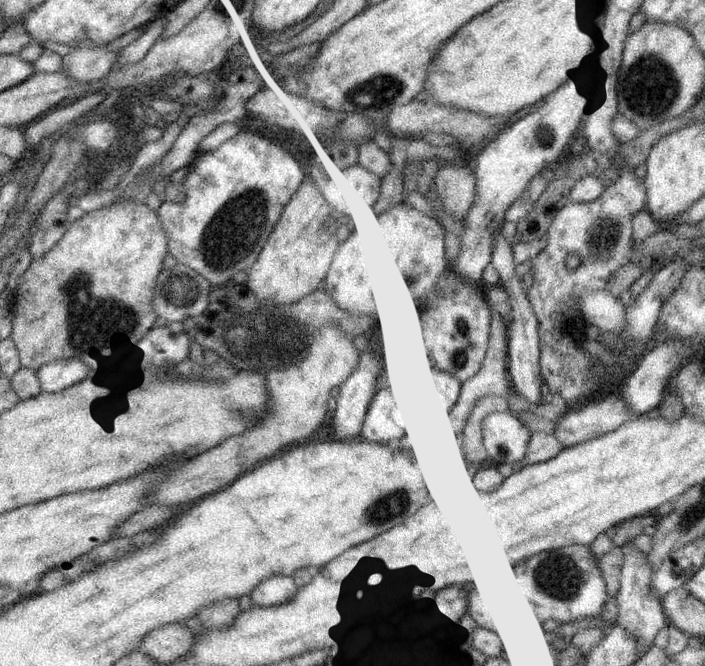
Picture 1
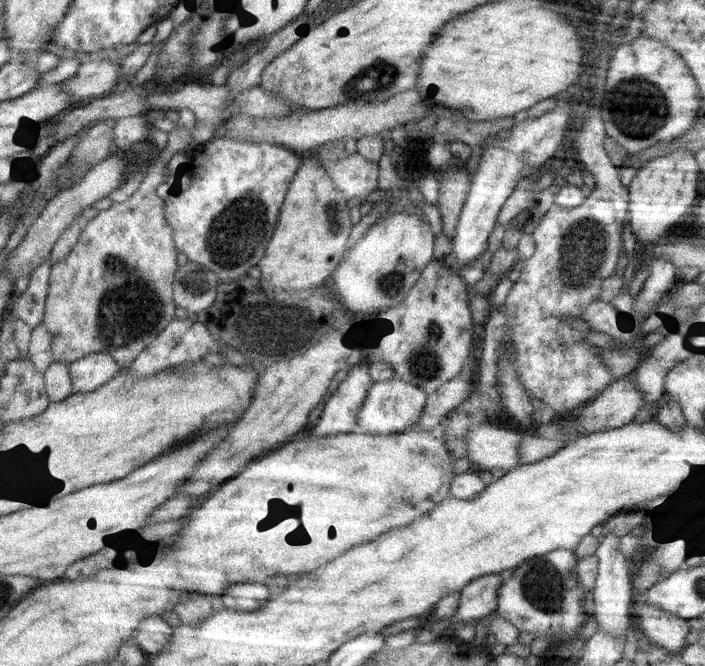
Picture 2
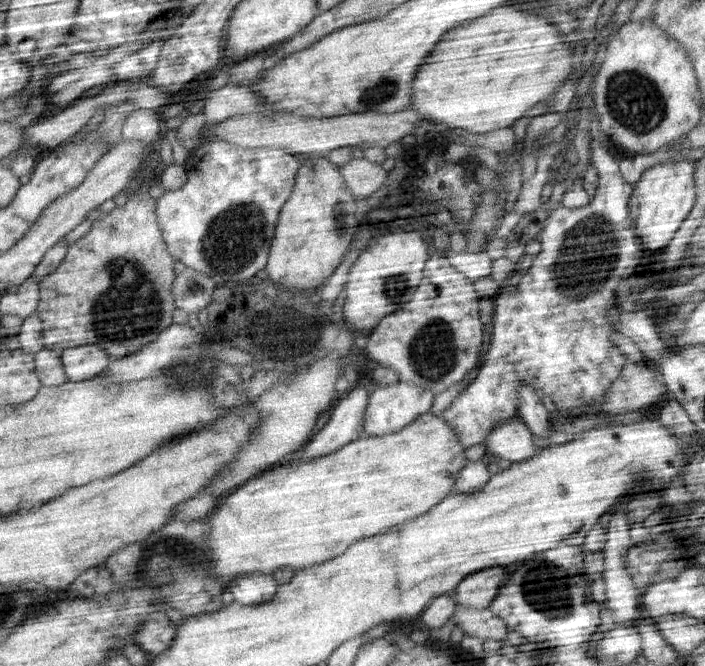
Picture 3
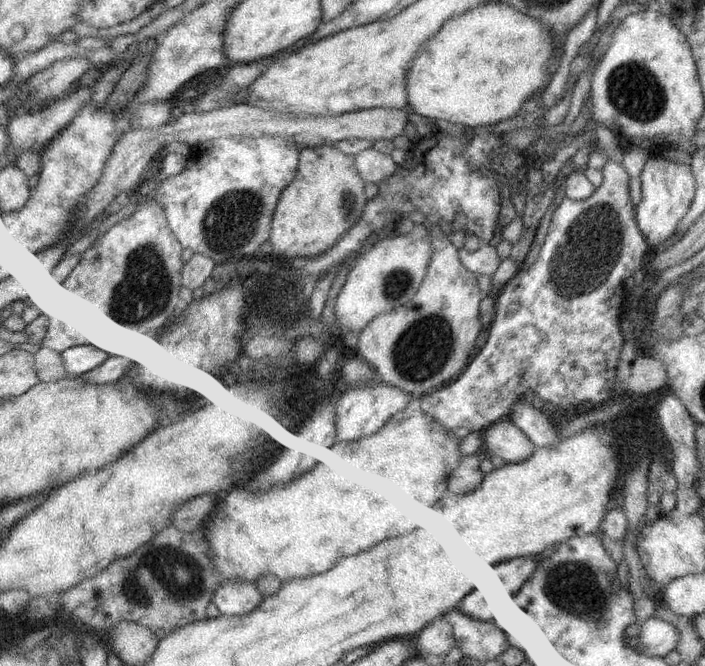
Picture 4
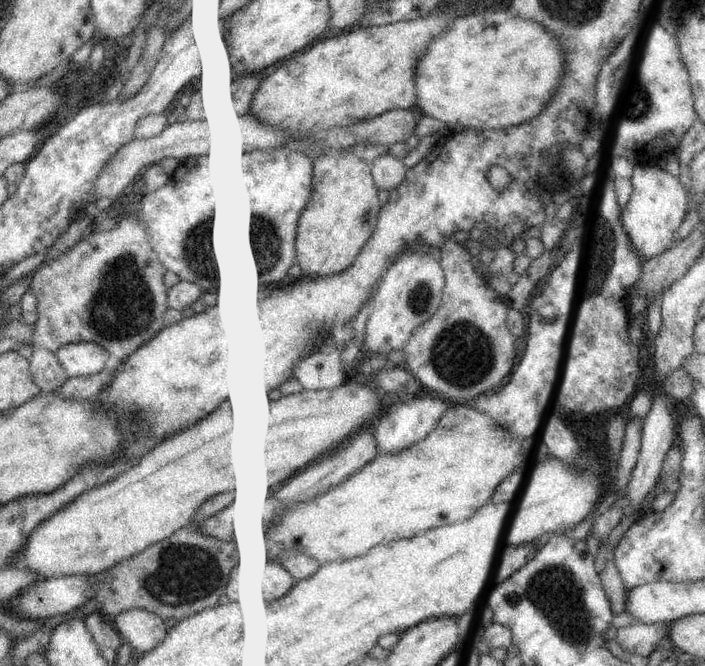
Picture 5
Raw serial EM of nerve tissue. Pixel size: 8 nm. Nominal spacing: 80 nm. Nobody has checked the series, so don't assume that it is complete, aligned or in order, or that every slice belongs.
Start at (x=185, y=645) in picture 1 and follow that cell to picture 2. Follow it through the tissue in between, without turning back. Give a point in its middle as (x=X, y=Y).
(x=152, y=634)

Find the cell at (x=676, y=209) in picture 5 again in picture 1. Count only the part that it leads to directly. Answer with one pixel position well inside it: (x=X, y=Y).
(x=681, y=167)

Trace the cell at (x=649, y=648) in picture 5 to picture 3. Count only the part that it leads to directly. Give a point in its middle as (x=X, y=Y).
(x=622, y=646)

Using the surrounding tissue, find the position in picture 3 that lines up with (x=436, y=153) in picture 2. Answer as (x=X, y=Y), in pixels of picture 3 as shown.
(x=438, y=165)

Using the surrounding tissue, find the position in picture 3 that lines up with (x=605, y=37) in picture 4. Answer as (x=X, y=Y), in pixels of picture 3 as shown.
(x=605, y=45)

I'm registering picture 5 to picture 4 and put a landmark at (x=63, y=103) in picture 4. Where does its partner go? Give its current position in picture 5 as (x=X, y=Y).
(x=63, y=116)

